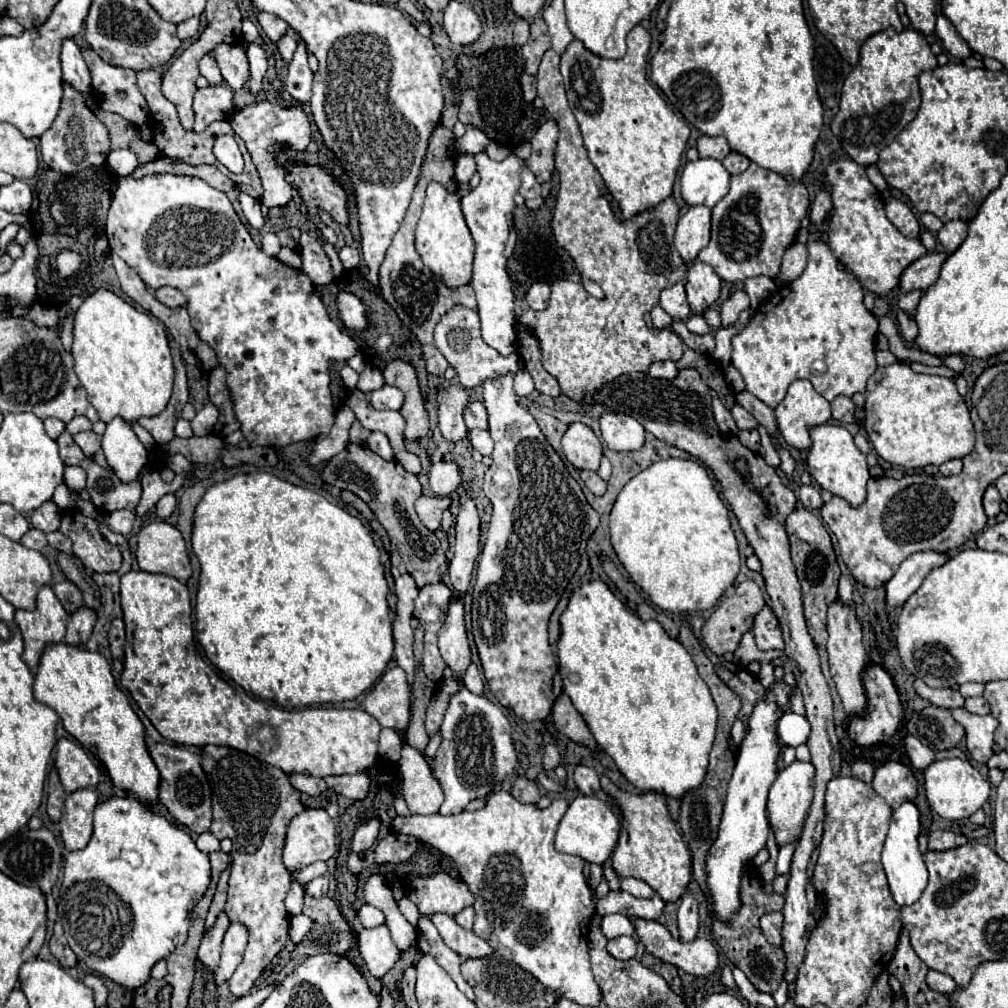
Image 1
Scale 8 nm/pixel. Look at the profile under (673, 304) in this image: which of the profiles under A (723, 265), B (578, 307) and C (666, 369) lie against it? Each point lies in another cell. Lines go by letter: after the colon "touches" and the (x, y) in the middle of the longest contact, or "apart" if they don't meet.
A: apart
B: touches (666, 288)
C: apart

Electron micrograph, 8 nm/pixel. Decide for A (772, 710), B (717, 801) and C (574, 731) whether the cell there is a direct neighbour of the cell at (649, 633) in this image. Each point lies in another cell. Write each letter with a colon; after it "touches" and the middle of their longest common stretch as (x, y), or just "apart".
A: apart
B: touches (715, 707)
C: touches (582, 718)

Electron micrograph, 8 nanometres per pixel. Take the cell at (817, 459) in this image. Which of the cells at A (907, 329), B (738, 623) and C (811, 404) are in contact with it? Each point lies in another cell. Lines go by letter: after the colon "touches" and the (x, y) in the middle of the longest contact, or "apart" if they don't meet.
A: apart
B: apart
C: touches (810, 433)

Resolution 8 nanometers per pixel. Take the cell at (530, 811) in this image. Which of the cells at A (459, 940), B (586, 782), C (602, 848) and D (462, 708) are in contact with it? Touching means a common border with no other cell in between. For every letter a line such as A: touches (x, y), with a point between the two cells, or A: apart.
A: touches (484, 940)
B: apart
C: touches (555, 836)
D: touches (450, 814)

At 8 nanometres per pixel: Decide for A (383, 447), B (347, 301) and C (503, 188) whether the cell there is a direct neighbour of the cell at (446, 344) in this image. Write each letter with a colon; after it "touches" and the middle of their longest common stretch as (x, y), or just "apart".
A: apart
B: apart
C: touches (485, 342)

